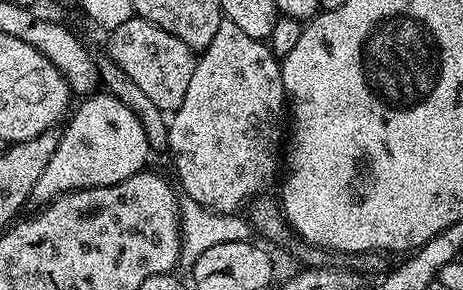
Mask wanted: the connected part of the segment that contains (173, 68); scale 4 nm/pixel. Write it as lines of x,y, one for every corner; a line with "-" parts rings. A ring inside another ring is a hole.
132,18
121,26
110,29
106,55
129,76
141,91
164,114
173,114
185,102
185,90
189,90
189,78
197,59
196,53
181,38
161,30
153,22

